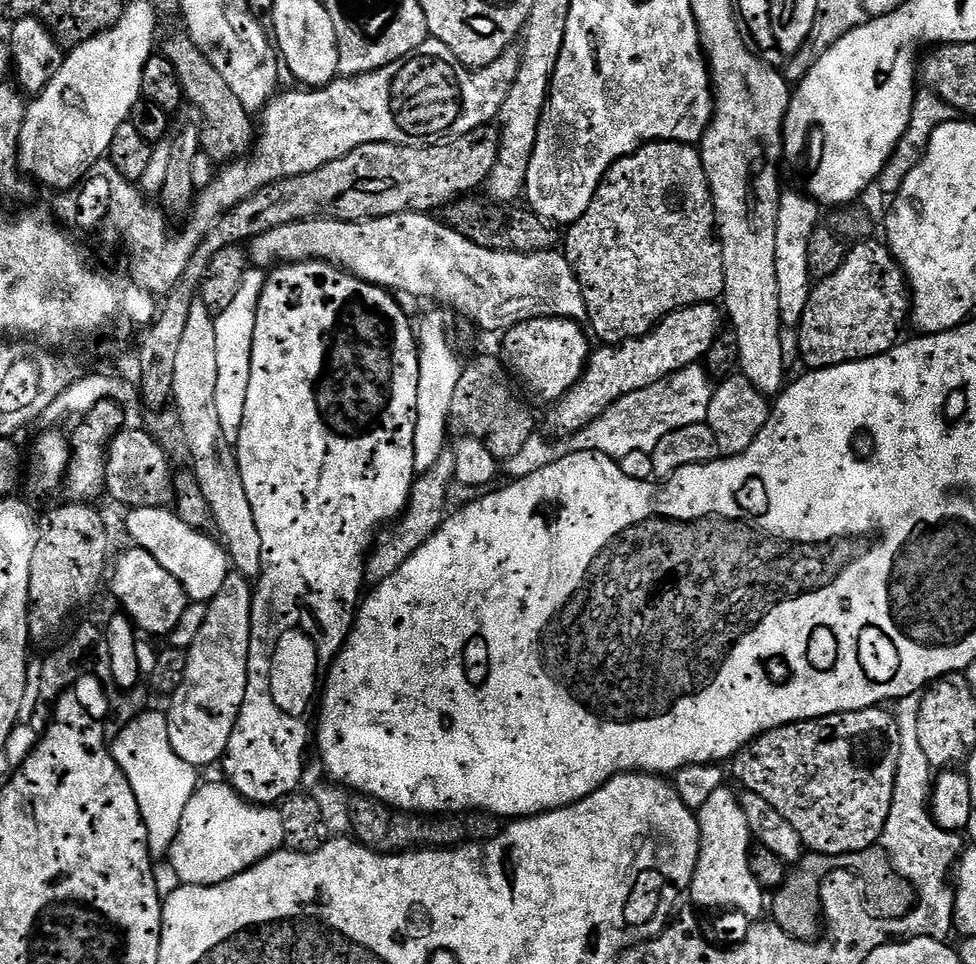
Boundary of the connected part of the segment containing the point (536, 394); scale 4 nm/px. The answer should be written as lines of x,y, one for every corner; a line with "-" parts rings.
530,319
503,333
500,357
506,368
515,372
523,399
534,408
550,406
576,384
584,372
592,348
577,321

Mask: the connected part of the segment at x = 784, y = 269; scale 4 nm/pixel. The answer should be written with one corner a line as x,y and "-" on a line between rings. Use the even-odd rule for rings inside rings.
781,191
778,226
774,230
778,310
780,311
780,323
785,329
795,329
799,325
802,314
806,314
806,302
814,287
810,266
806,262
806,249
810,246
810,234
814,234
814,230
822,220
821,205
803,191
800,192

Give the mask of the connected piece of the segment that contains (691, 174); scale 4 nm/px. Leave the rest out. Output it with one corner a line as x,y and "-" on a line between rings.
658,140
651,144
644,144
636,152
629,156
623,156
609,166
604,179
601,180
586,214
578,218
578,222
567,229
568,237
564,240
562,251
572,267
572,273
576,275
580,283
580,289
586,302
587,323
592,323
596,336
608,346
623,344
645,334
659,322
664,316
677,312
679,308
688,308
692,304
711,304
719,301
724,294
724,263
722,262
722,250
720,249
720,237
716,231
716,211
712,205
712,195
708,189
706,170
702,166
702,158
699,151
691,144
679,144
677,140

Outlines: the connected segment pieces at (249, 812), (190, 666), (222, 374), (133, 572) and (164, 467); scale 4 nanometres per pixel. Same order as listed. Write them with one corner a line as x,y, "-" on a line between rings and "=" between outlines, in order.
222,780
201,783
190,802
186,802
186,810
182,814
182,822
178,826
174,842
168,849
167,859
172,860
172,872
180,884
218,885
232,880
270,854
279,851
285,845
284,840
285,830
277,807
247,803
234,791
231,784
=
229,574
222,590
208,604
206,622
202,622
202,630
198,630
198,638
194,638
191,648
187,649
185,677
175,693
170,696
172,705
166,708
168,729
170,730
170,746
174,746
174,754
182,758
190,766
204,770
207,764
223,761
224,751
230,742
230,734
234,734
234,726
240,718
240,708
246,698
246,682
248,681
248,655
252,641
252,593
253,585
248,584
244,576
=
252,266
242,278
242,287
238,289
238,295
234,298
227,310
222,310
216,316
216,329
214,334
218,337
218,390
216,391
216,403
220,406
218,422
222,424
222,430
229,442
235,442
242,426
242,410
246,410
246,390
250,387
250,358
254,346
254,332
256,322
256,311
260,295
264,289
266,276
261,269
=
128,546
117,560
115,557
110,580
111,576
112,592
121,604
119,607
141,633
149,632
152,636
167,637
176,629
178,622
182,622
182,614
190,603
189,598
178,578
174,578
170,570
164,570
154,554
146,554
146,550
=
129,427
127,430
117,432
112,439
112,444
108,447
108,461
106,462
106,492
113,496
120,504
125,504
125,509
133,508
168,508
176,499
176,491
172,485
174,479
174,467
168,461
168,456
164,453
164,448
156,444
156,440
148,432
143,432
140,428

